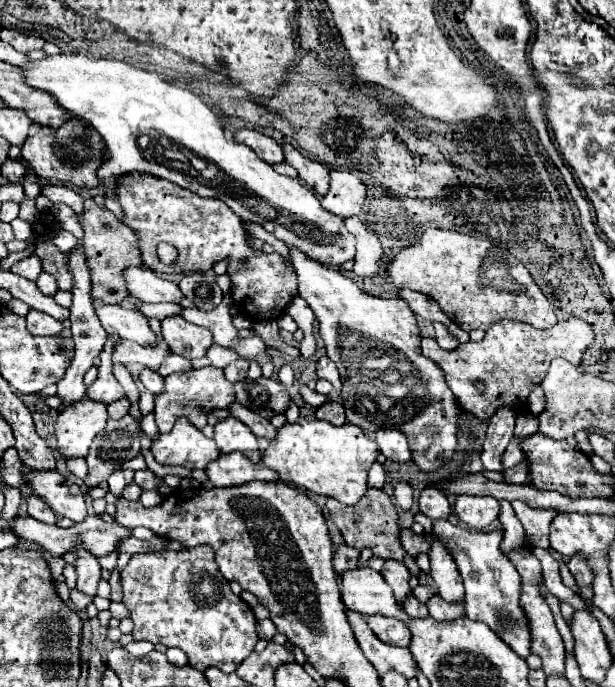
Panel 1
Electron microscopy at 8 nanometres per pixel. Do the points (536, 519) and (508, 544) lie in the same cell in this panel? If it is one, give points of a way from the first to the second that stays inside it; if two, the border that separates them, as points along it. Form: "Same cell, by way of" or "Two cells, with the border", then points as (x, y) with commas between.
Two cells, with the border (511, 503), (512, 508), (514, 509), (516, 516), (518, 517), (518, 520), (520, 520), (522, 526), (524, 527), (524, 532), (526, 533), (528, 546)

